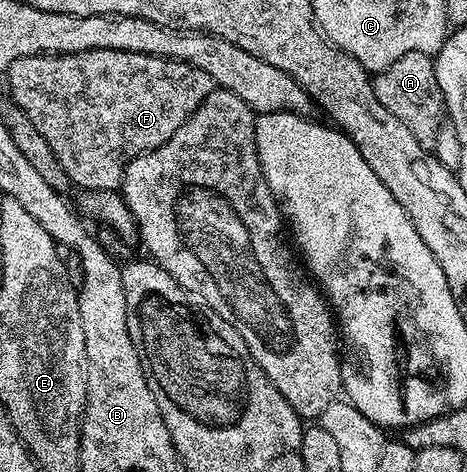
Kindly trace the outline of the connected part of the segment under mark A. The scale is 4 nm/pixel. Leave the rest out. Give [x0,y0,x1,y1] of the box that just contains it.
[373,52,444,146]

